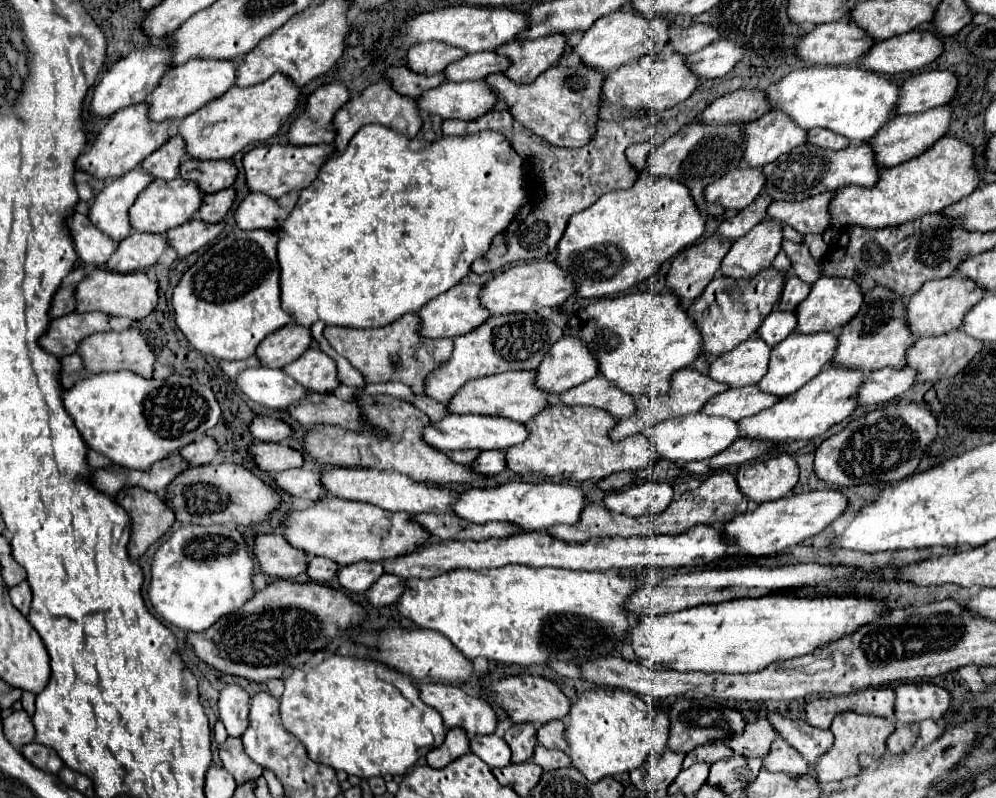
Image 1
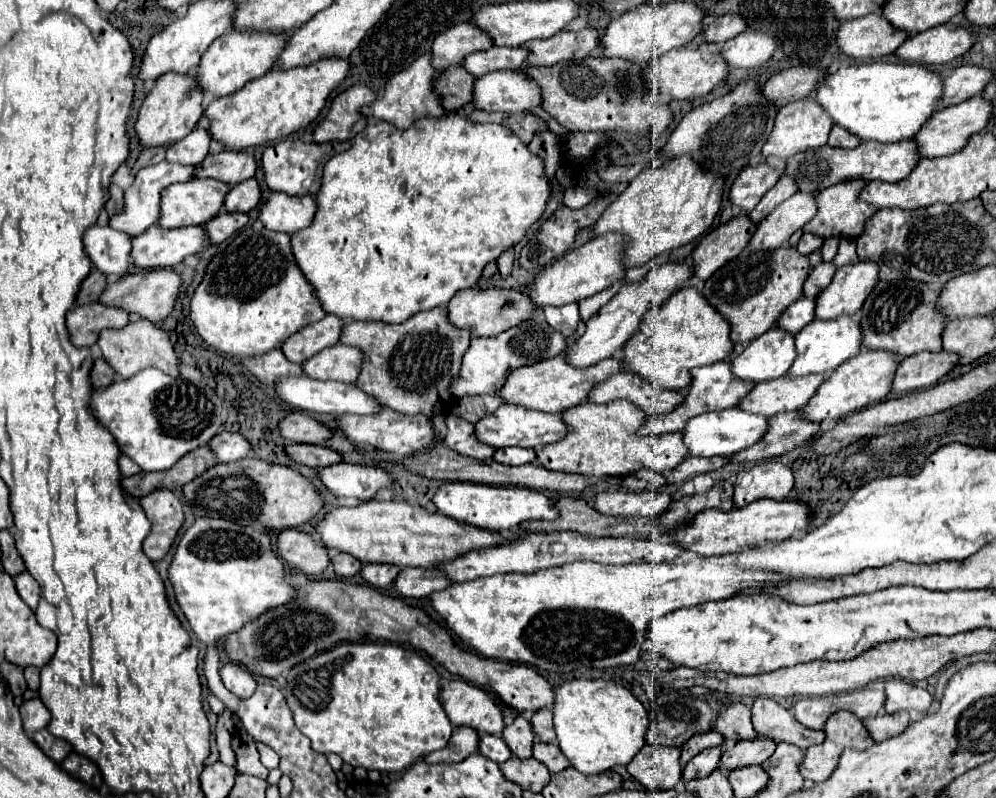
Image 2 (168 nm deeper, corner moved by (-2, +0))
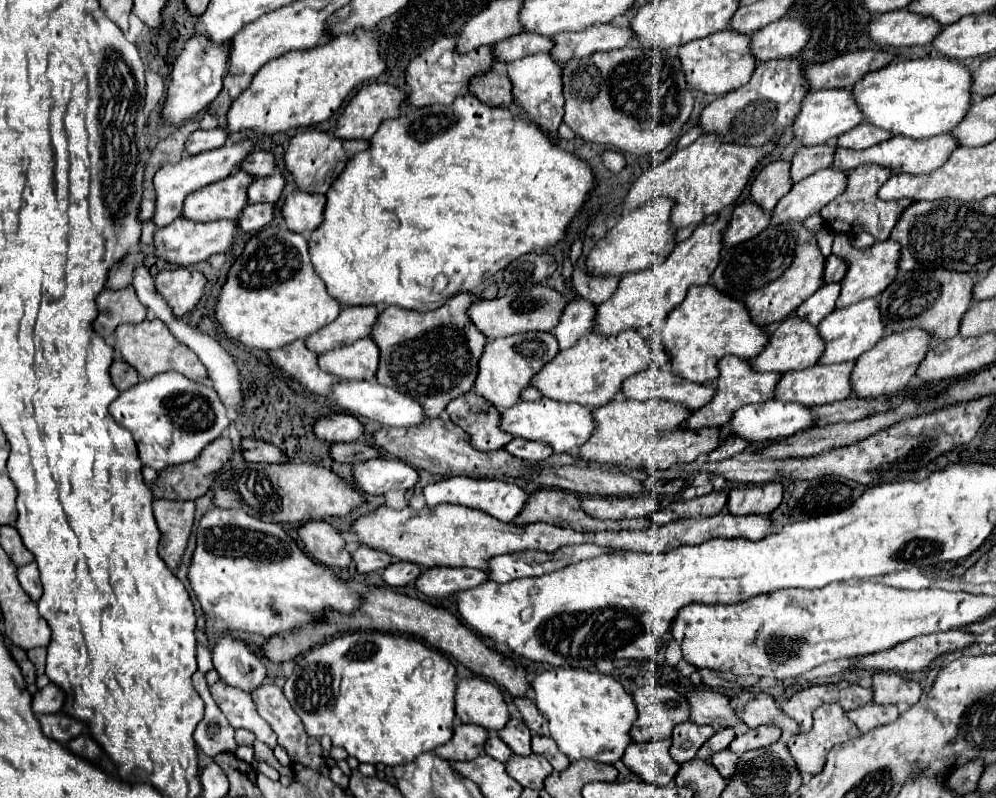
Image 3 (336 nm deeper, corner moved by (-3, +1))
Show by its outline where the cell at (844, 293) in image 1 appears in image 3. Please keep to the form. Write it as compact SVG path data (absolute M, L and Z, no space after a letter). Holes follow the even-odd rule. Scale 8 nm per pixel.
M838 233L832 243L832 253L840 255L848 261L848 271L846 271L846 277L842 279L842 293L838 297L836 307L848 307L848 305L858 303L862 299L876 297L896 279L898 261L900 261L900 245L894 239L876 241L868 249L856 249L850 245L850 239L846 233Z

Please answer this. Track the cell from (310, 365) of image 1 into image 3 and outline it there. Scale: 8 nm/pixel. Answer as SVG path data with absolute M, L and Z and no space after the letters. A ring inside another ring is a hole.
M360 339L320 355L320 367L340 379L374 379L378 371L380 349L372 339Z

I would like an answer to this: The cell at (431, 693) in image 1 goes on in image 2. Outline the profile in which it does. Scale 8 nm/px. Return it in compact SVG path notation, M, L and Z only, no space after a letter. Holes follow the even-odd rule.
M461 678L447 682L441 688L439 702L453 726L471 726L479 732L501 734L503 714L491 696Z

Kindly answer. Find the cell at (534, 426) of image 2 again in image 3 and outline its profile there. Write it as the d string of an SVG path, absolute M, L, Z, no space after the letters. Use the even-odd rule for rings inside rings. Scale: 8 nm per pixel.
M538 399L538 401L522 401L520 405L514 405L514 409L502 411L502 429L512 433L514 437L524 437L530 441L544 441L552 445L554 453L570 453L584 445L584 441L590 439L590 435L596 429L596 421L592 417L592 411L578 403L562 403L554 399Z

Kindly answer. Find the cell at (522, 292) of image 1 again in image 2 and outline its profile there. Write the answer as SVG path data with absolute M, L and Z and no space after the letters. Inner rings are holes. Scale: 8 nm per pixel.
M605 234L601 238L589 240L585 246L567 252L553 264L547 264L531 282L527 282L523 294L529 296L529 300L537 308L545 308L545 306L563 306L569 302L579 302L587 296L593 296L609 288L613 282L625 276L625 270L619 264L625 242L627 240L619 234Z

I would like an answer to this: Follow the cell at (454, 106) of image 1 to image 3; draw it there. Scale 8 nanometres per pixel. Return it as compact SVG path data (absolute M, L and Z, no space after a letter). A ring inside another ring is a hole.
M536 53L508 63L508 77L514 85L516 105L522 107L532 117L532 121L538 127L542 127L552 139L556 139L556 129L562 123L562 115L564 115L562 71L564 65L560 61L552 61L550 53Z

